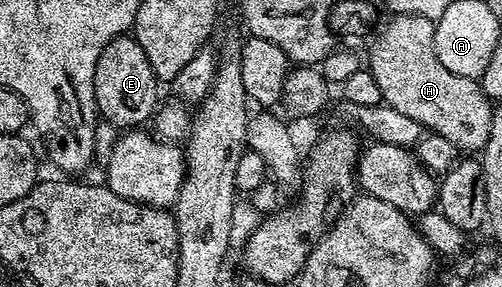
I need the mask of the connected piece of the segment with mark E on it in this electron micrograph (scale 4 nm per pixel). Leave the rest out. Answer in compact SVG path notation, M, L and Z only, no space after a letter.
M135 37L115 38L106 44L94 72L96 109L103 121L111 122L117 128L143 127L144 121L148 117L149 121L158 110L156 86L158 79L154 68L150 68L150 60L146 60L146 52L142 52L142 44L138 44Z

